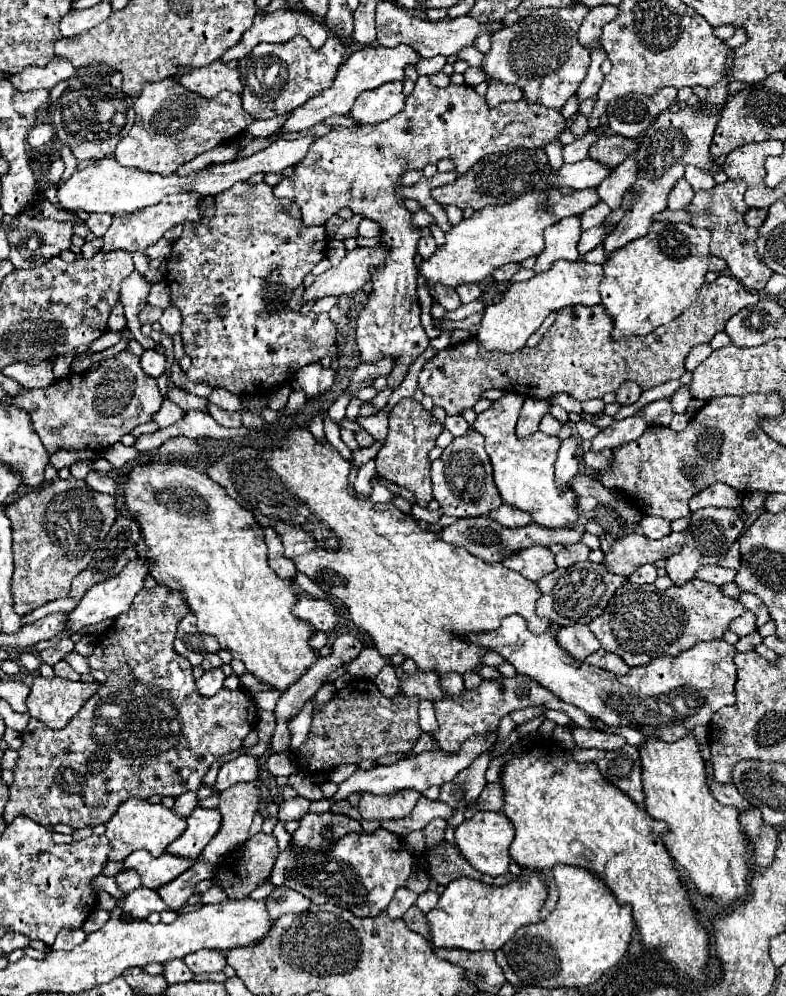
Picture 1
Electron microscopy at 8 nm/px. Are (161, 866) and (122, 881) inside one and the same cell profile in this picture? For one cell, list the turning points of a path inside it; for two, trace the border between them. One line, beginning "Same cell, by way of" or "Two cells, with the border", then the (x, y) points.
Two cells, with the border (124, 868), (138, 871), (142, 879), (142, 886)

